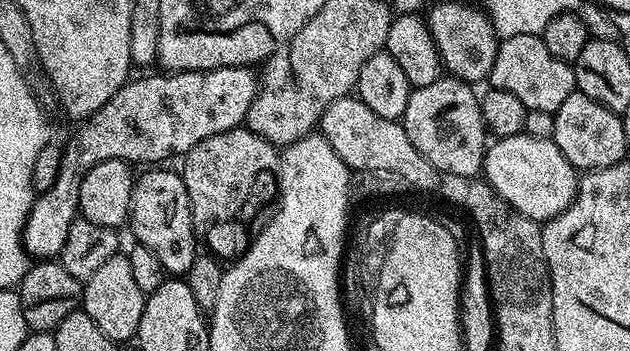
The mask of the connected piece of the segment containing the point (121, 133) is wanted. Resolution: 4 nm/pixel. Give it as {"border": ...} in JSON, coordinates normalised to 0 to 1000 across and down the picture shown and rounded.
{"border":[[[356,188],[346,199],[289,199],[286,205],[254,205],[256,211],[243,211],[238,222],[217,222],[198,236],[189,251],[189,262],[183,262],[183,274],[176,274],[176,285],[170,285],[170,296],[163,296],[163,308],[157,308],[157,319],[151,319],[141,336],[133,339],[127,350],[129,359],[110,393],[110,407],[102,407],[97,430],[97,462],[92,467],[92,496],[87,501],[87,519],[73,544],[60,550],[52,570],[52,590],[46,598],[46,613],[40,630],[40,647],[33,652],[33,695],[40,707],[40,721],[52,741],[84,741],[92,732],[100,707],[100,695],[106,695],[106,661],[113,650],[116,624],[124,618],[125,601],[125,524],[132,524],[132,501],[138,501],[138,490],[144,490],[144,479],[151,479],[151,467],[163,467],[163,456],[195,456],[206,467],[216,462],[237,462],[230,467],[256,467],[260,450],[268,450],[273,439],[292,444],[300,436],[303,422],[310,422],[310,410],[316,410],[322,399],[329,399],[329,387],[341,387],[348,376],[360,376],[362,370],[378,368],[387,350],[392,319],[398,308],[398,296],[405,285],[411,254],[411,222],[406,208],[392,188]]]}

